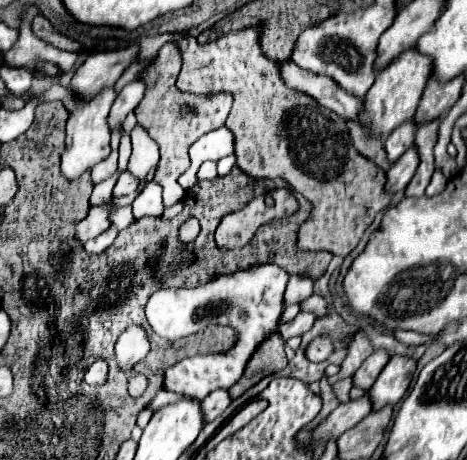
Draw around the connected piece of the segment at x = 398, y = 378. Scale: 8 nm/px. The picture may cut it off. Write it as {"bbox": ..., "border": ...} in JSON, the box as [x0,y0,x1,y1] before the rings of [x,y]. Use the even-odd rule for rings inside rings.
{"bbox":[368,356,416,412],"border":[[[392,356],[384,366],[384,370],[380,372],[380,376],[376,378],[376,382],[372,384],[372,388],[368,390],[372,412],[384,406],[398,404],[412,382],[414,370],[416,370],[416,360],[404,356]]]}

